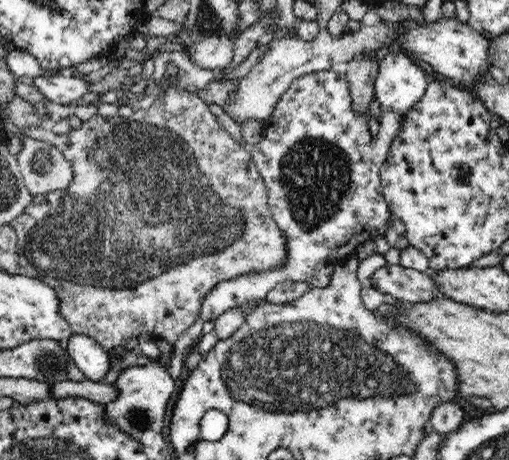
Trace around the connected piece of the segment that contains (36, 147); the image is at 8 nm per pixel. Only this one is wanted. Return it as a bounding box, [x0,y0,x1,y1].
[17,136,73,197]

